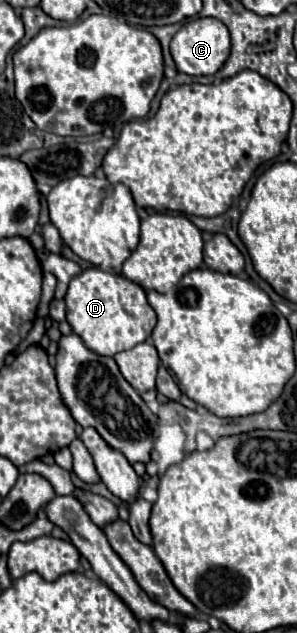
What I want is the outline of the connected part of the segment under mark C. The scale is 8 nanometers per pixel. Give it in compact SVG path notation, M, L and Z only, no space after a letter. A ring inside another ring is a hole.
M198 17L180 27L172 37L170 53L176 63L176 69L188 75L214 75L230 55L230 33L222 21L214 17Z

